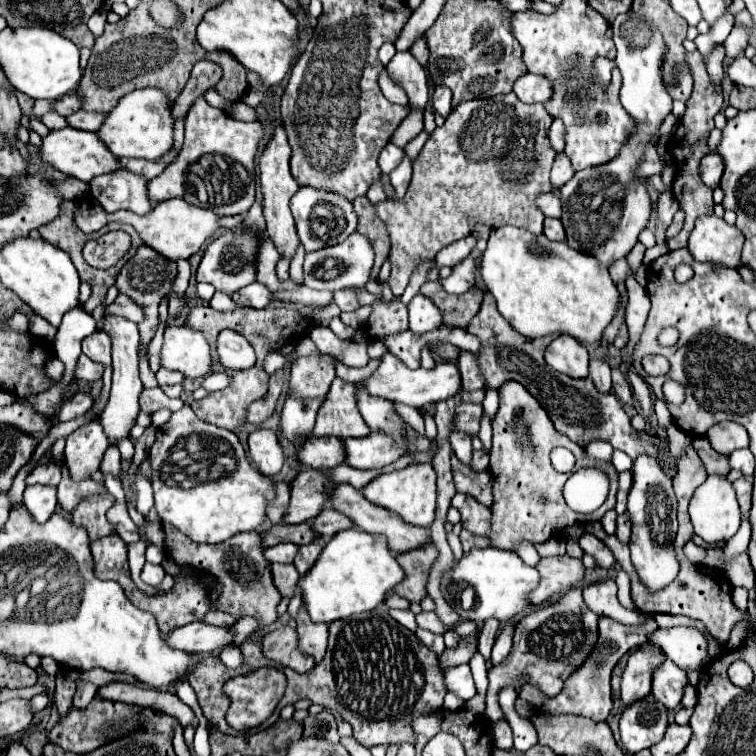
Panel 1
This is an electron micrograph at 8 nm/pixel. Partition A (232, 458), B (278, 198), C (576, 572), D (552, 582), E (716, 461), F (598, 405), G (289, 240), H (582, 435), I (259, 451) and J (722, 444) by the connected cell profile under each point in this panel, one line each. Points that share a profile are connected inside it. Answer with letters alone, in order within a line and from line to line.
A
B G
C D
E
F H
I
J

